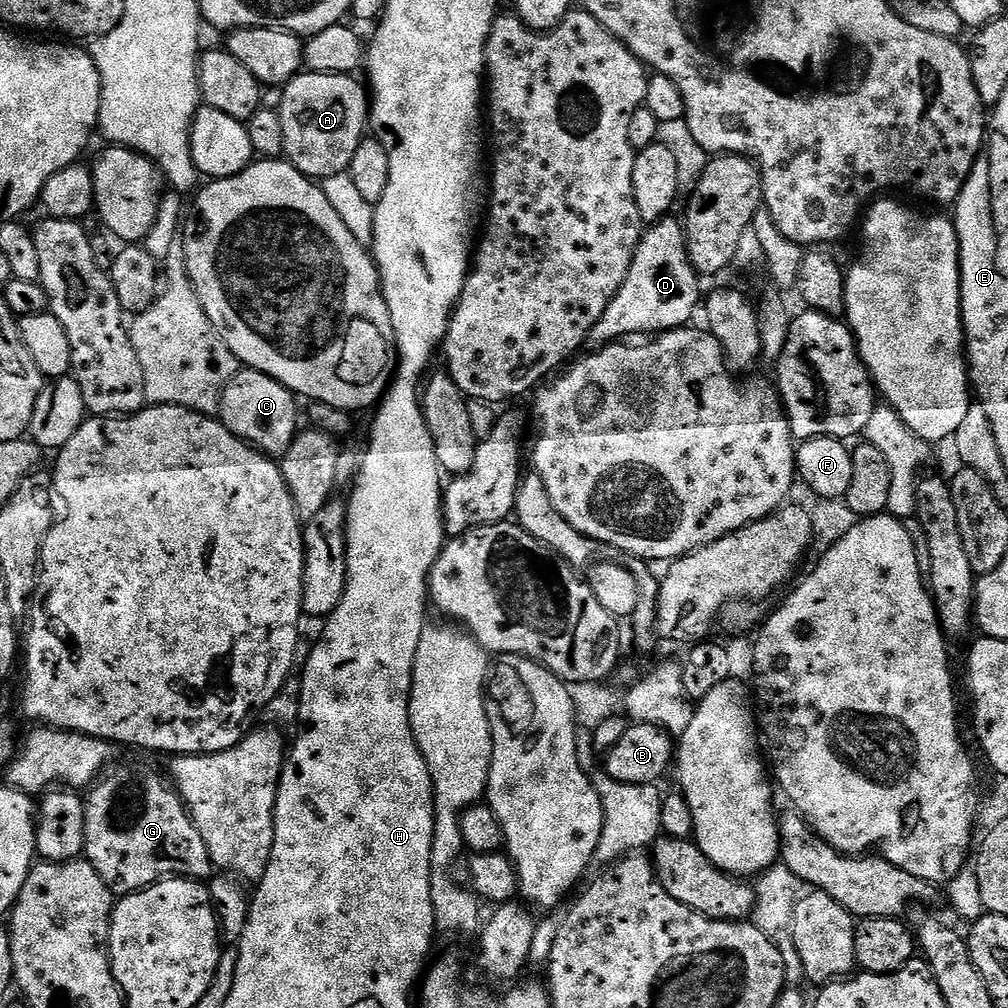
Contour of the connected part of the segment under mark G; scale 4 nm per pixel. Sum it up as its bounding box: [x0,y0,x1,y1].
[84,764,214,898]

